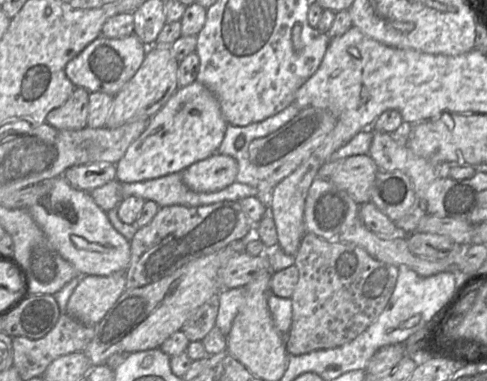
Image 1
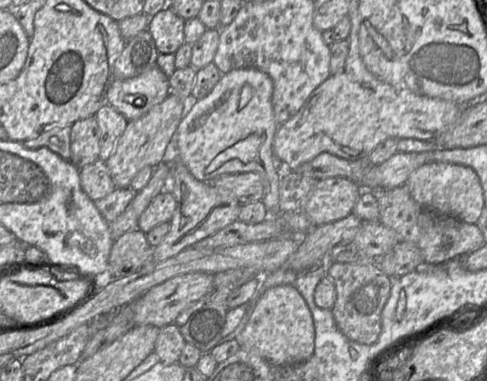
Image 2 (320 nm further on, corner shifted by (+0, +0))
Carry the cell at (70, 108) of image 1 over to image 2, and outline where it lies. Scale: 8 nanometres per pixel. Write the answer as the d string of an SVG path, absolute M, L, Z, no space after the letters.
M95 116L78 120L71 125L70 146L70 162L78 169L99 159L100 129Z

